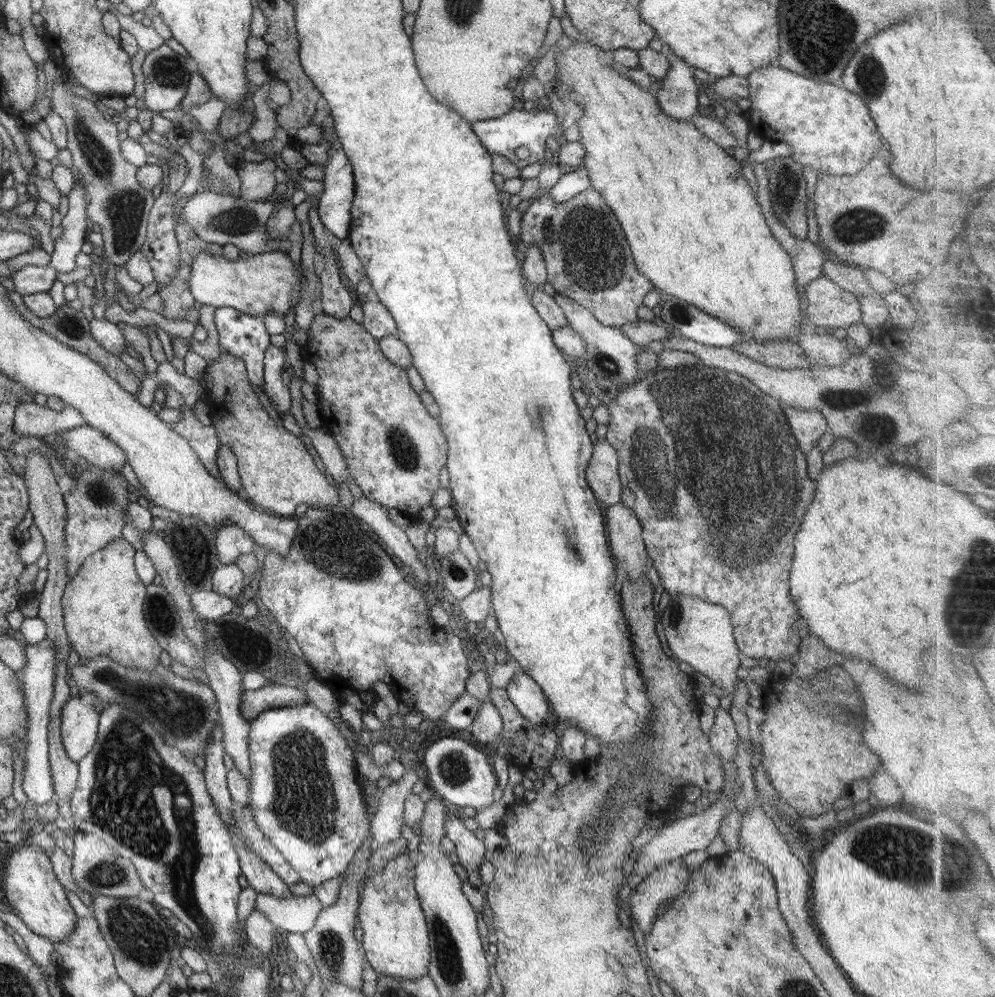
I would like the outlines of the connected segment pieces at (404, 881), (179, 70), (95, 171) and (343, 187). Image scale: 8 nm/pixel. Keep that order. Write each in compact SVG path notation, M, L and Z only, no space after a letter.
M406 853L392 858L361 886L357 920L362 930L360 948L376 975L414 980L427 975L430 948L425 919L414 891L414 862Z
M165 45L147 53L141 66L143 77L145 77L145 92L142 98L146 108L160 114L164 111L176 110L187 91L189 80L193 72L196 72L196 68L191 60L173 53Z
M54 82L52 85L50 106L64 120L66 126L66 145L71 156L71 165L80 172L89 197L86 204L86 216L91 222L95 222L101 228L102 247L108 262L116 266L122 266L125 261L135 252L146 237L146 226L148 214L152 204L151 191L145 190L136 179L137 167L129 165L120 154L119 131L110 120L101 116L101 108L87 101L85 98L78 98L71 92L64 89L64 82Z
M321 127L322 138L321 142L327 141L329 144L329 151L327 151L327 163L324 164L322 171L324 179L321 180L323 184L323 191L318 194L318 217L327 232L331 232L335 238L343 240L348 238L348 232L351 222L350 206L354 197L354 178L351 165L343 153L343 149L335 139L331 137L331 131L328 128Z

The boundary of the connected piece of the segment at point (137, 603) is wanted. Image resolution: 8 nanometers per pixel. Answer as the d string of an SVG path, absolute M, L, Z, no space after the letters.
M119 538L91 554L81 564L79 571L73 578L66 581L64 593L61 597L61 608L64 618L64 630L68 642L82 659L106 656L113 662L131 670L154 670L161 647L149 633L142 611L146 585L144 585L134 570L133 545Z

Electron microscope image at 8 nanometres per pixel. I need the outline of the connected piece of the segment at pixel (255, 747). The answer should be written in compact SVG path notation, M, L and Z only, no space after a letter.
M300 704L295 707L277 707L260 712L249 724L248 730L248 761L251 769L249 778L248 806L253 813L253 818L257 828L279 854L291 865L291 868L298 874L300 885L310 886L312 889L323 884L326 880L331 880L340 874L344 874L356 855L361 843L365 837L370 834L370 821L366 817L366 804L361 795L361 789L357 779L356 770L354 769L355 755L349 749L348 743L345 742L337 727L333 725L324 713L319 711L312 704Z

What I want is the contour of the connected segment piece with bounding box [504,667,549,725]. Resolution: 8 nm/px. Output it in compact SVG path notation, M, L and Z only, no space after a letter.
M517 667L514 677L504 689L507 698L529 724L545 724L545 716L549 712L548 700L545 700L539 686L520 668Z

